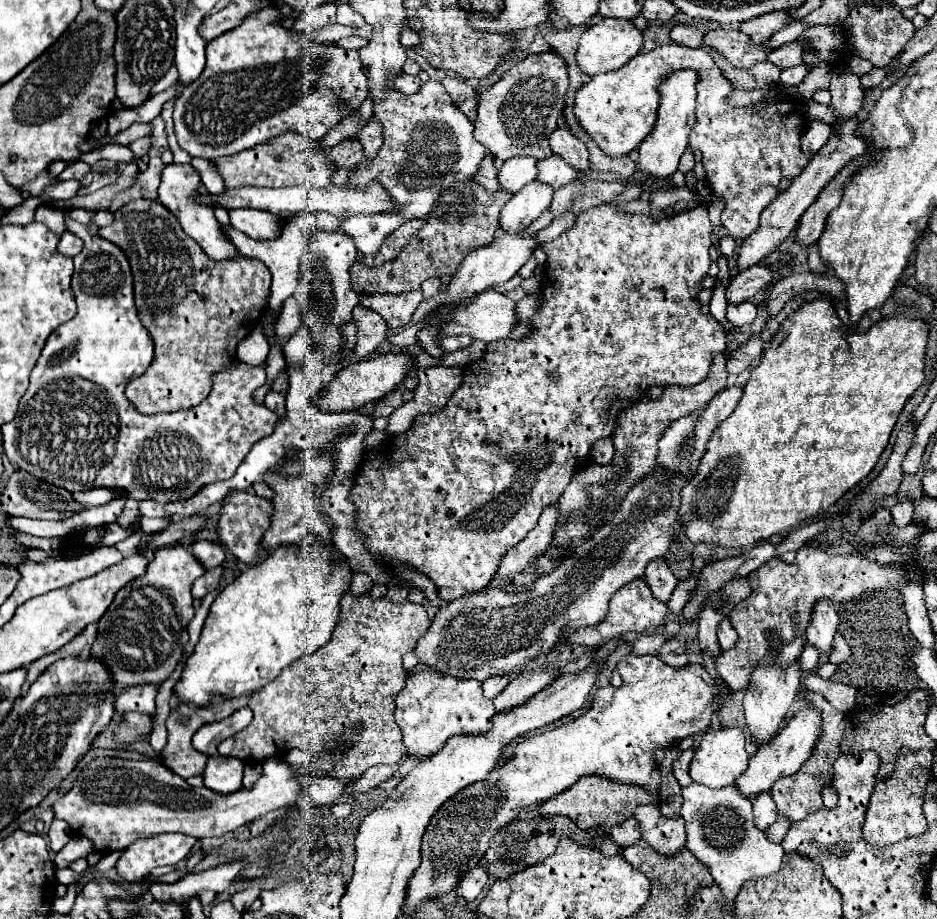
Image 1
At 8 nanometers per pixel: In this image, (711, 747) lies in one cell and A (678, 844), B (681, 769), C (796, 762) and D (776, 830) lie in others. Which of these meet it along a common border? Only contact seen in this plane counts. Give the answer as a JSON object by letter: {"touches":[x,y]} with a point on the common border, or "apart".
{"A":"apart","B":{"touches":[689,766]},"C":{"touches":[743,771]},"D":"apart"}

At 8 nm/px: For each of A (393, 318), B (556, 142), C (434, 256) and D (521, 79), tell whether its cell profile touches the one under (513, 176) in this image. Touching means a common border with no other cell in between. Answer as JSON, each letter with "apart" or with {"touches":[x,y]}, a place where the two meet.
{"A":"apart","B":"apart","C":{"touches":[506,190]},"D":{"touches":[522,155]}}

